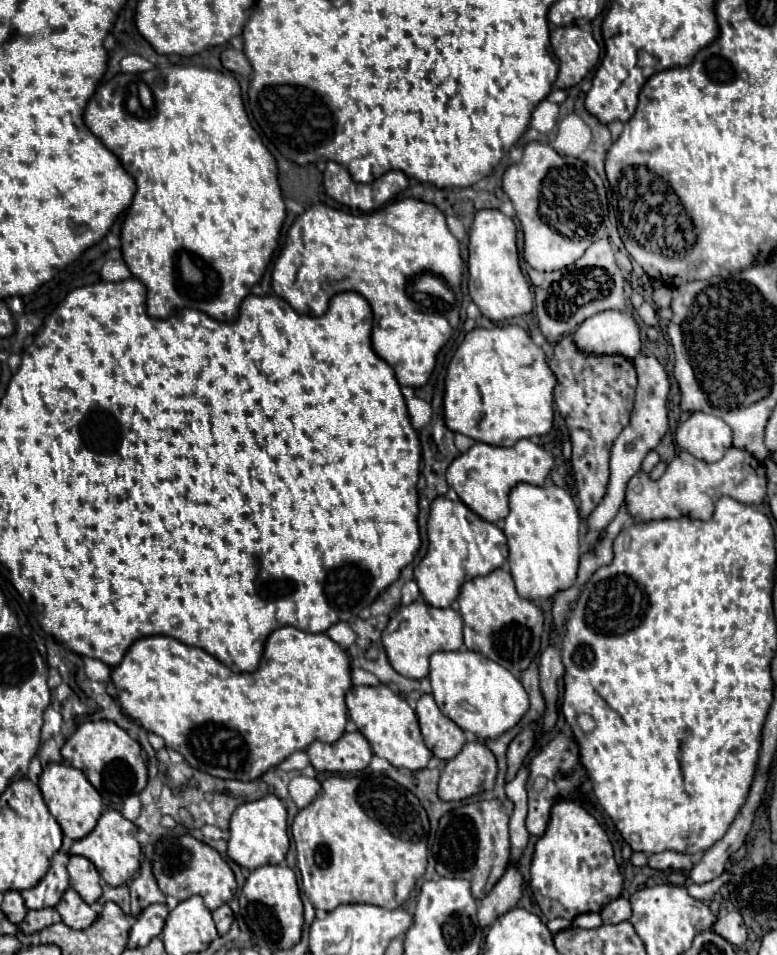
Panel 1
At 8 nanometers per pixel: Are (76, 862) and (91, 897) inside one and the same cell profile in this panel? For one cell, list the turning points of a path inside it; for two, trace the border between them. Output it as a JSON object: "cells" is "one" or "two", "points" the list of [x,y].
{"cells":"one","points":[[85,886]]}

